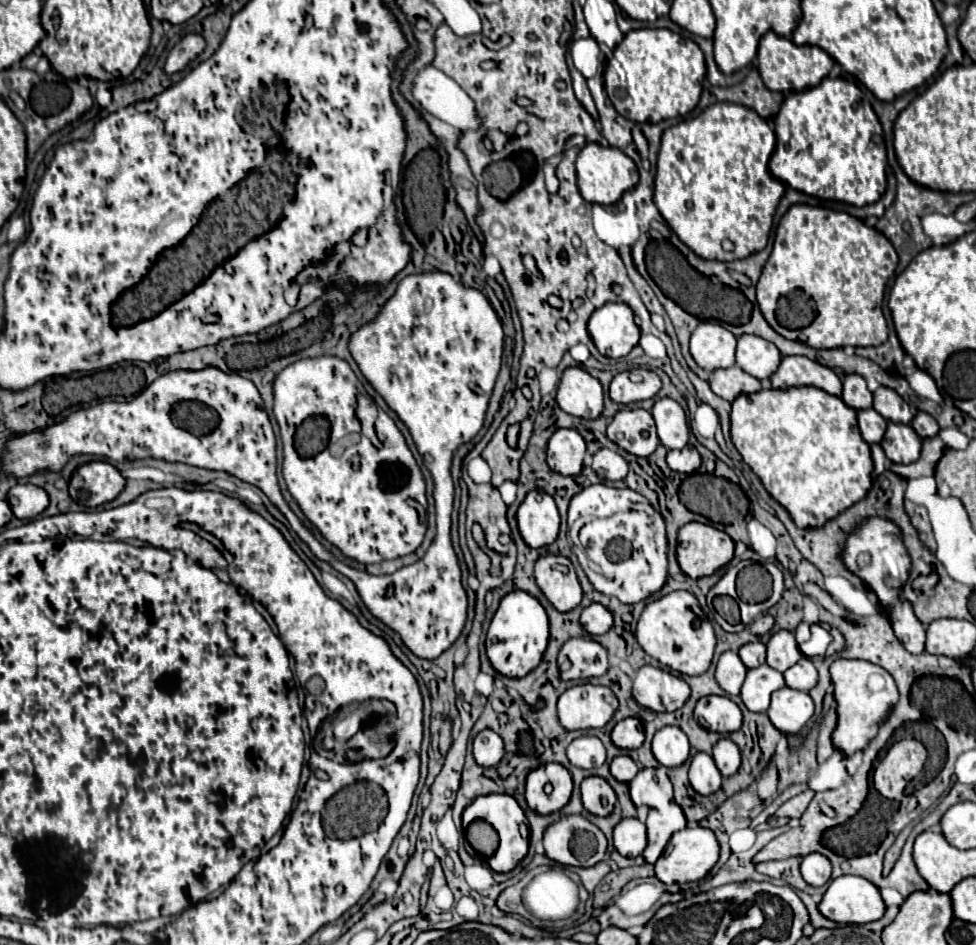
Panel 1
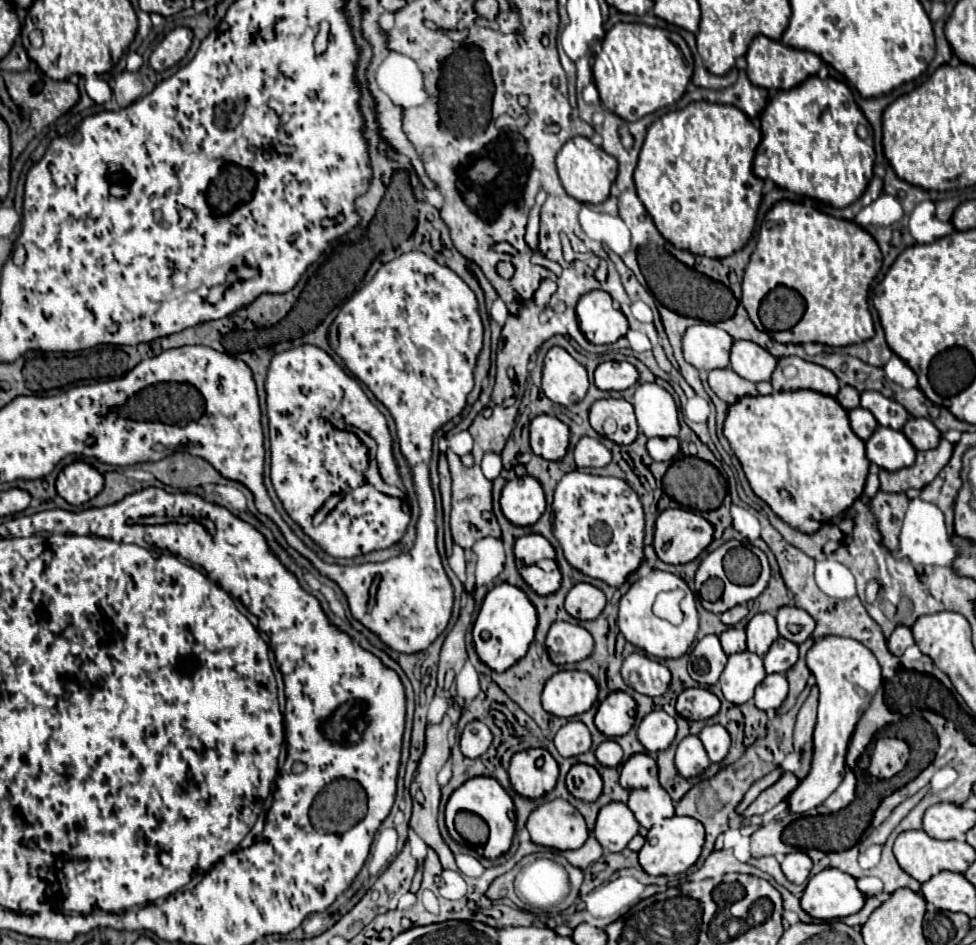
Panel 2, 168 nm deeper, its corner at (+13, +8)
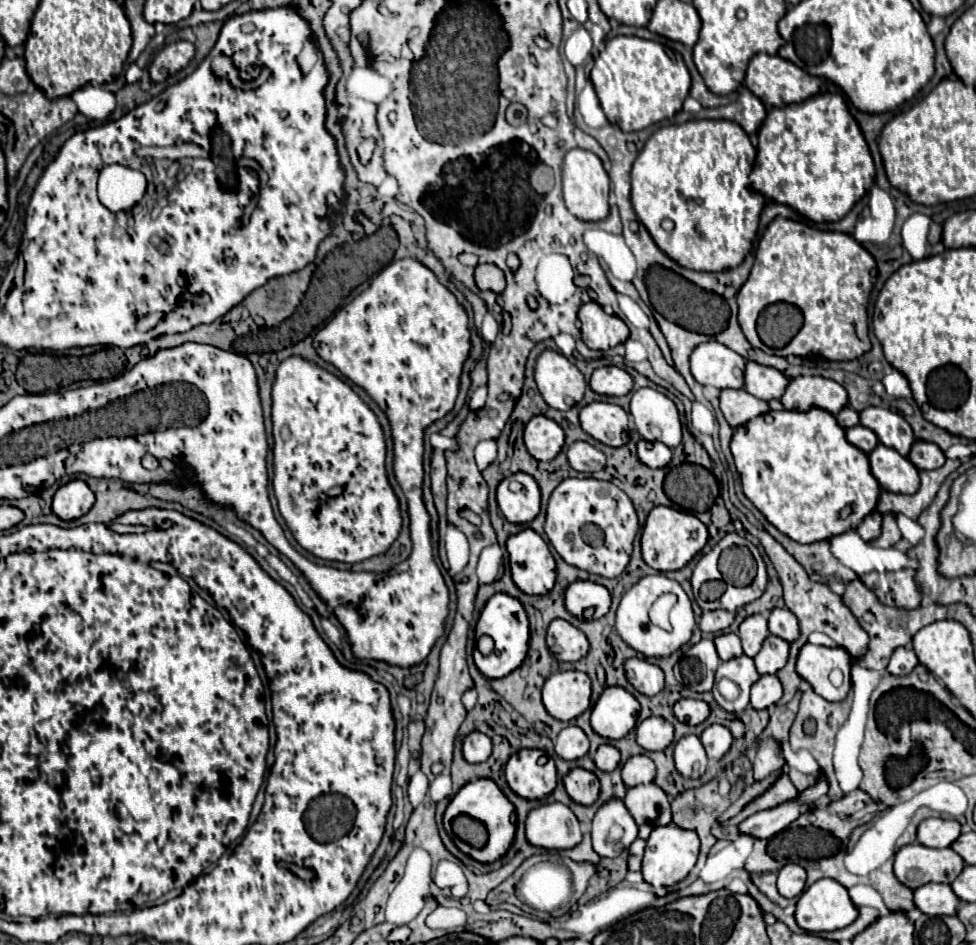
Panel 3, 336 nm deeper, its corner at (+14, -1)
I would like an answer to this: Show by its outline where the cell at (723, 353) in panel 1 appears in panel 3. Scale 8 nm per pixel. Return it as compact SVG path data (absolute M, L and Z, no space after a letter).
M704 342L690 356L692 376L700 384L714 386L718 390L742 388L744 364L746 360L740 354L718 342Z

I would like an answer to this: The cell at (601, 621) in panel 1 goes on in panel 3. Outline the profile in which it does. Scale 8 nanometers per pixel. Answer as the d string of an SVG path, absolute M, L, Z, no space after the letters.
M574 580L564 592L566 608L580 620L598 620L610 610L610 592L590 580Z

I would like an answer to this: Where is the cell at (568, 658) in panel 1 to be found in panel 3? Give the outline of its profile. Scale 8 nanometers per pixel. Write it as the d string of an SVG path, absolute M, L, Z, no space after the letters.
M552 620L546 644L560 662L576 662L588 652L586 636L566 620Z

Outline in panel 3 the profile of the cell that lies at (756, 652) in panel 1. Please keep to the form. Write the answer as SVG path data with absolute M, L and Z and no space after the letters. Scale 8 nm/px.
M726 632L726 634L720 634L714 638L714 644L716 644L716 650L718 650L718 656L720 660L730 660L730 658L736 658L736 656L742 656L742 644L740 644L740 638L732 632Z

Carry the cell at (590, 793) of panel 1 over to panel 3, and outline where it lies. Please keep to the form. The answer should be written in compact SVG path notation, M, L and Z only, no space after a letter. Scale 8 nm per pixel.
M572 768L566 774L564 784L566 784L566 790L568 790L570 798L578 804L584 804L584 806L594 804L598 794L600 794L598 778L586 768Z

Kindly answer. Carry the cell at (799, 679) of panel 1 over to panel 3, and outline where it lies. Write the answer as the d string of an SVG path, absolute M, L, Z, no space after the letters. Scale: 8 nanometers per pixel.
M768 636L760 648L760 652L754 656L754 664L758 674L776 674L780 668L784 668L788 660L788 648L790 644L778 636Z

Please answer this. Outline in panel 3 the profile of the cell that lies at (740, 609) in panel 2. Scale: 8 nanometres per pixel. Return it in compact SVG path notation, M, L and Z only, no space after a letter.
M712 610L712 612L702 612L698 620L698 628L702 632L724 632L732 624L734 614L726 610Z

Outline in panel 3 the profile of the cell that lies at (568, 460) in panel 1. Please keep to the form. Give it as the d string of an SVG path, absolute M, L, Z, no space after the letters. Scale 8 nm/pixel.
M538 414L524 428L524 444L536 460L552 460L564 444L564 430L554 420Z

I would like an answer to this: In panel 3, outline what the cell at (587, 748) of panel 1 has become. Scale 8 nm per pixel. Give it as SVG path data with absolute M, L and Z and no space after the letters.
M578 726L564 728L556 738L556 754L564 760L578 760L588 754L588 736Z

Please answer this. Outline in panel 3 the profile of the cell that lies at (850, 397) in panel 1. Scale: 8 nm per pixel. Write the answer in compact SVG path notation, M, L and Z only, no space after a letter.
M846 406L844 410L840 410L840 412L836 414L836 422L838 422L842 428L852 428L852 426L856 426L856 424L860 422L860 418L858 418L858 412L856 412L856 410L852 410L850 406Z

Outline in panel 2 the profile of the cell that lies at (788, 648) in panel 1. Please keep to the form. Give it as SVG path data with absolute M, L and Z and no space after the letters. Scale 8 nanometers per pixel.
M757 613L747 625L747 649L763 657L769 647L779 639L775 617L769 613Z

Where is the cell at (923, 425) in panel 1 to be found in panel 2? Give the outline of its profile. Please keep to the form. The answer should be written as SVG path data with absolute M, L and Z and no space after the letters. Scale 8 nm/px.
M911 417L905 423L903 433L913 443L913 447L921 449L921 451L937 447L937 443L941 439L941 433L937 431L937 427L933 423L929 423L929 419L917 419L917 417Z

